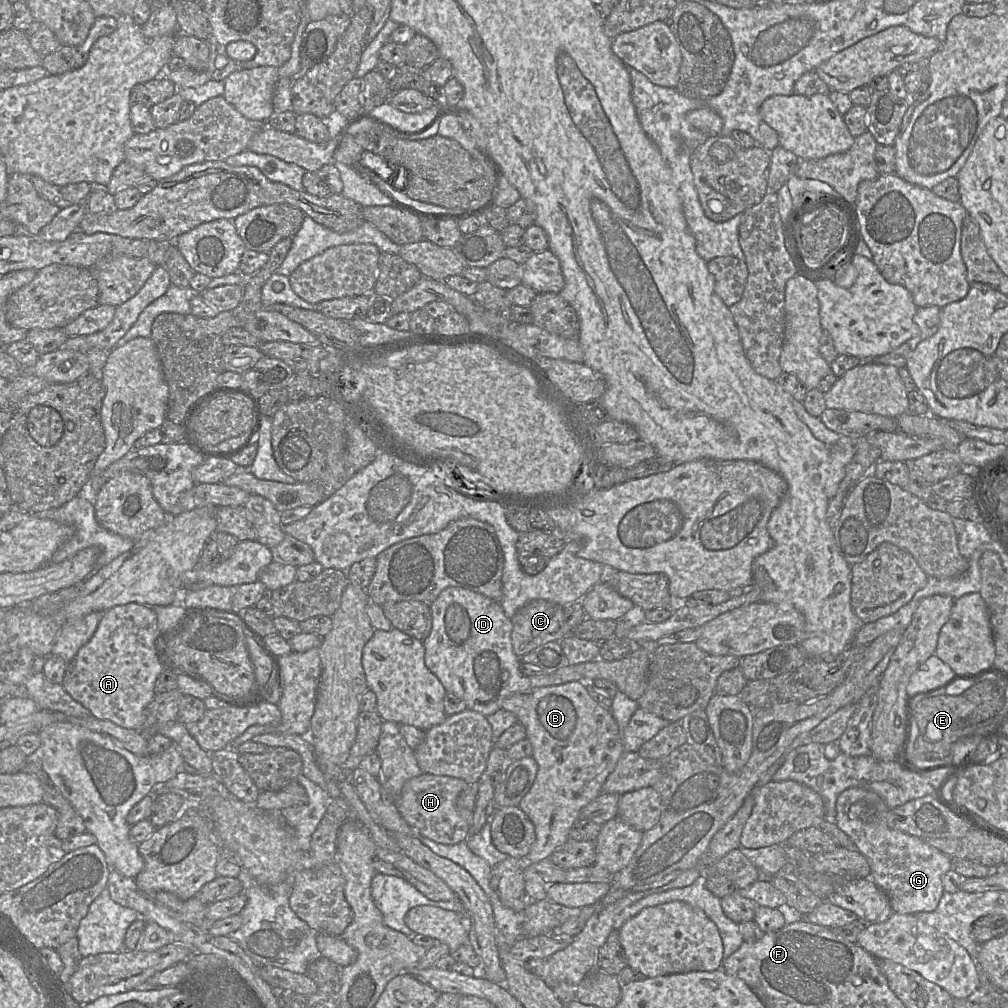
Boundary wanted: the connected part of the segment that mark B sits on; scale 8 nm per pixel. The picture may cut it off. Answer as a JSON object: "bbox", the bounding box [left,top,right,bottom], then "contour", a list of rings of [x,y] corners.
{"bbox":[502,681,624,867],"contour":[[[572,681],[558,686],[535,688],[533,691],[529,691],[527,693],[514,694],[503,701],[502,709],[513,713],[516,716],[518,722],[520,722],[525,727],[526,738],[530,741],[533,748],[532,757],[535,759],[538,766],[538,771],[533,785],[529,789],[529,791],[523,796],[518,805],[518,807],[530,819],[535,830],[535,842],[531,847],[530,852],[524,859],[519,859],[524,861],[525,867],[526,865],[531,865],[534,863],[538,863],[542,860],[548,859],[557,848],[561,847],[569,840],[569,831],[573,824],[579,820],[578,816],[580,810],[603,792],[603,785],[608,775],[614,770],[619,758],[624,752],[623,743],[617,722],[612,716],[611,711],[602,707],[597,702],[595,702],[592,697],[590,697],[587,692],[585,682]]]}

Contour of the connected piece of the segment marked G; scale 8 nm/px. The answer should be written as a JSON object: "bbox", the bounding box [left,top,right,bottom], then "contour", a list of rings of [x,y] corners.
{"bbox":[835,788,952,912],"contour":[[[848,788],[837,798],[835,823],[867,858],[871,867],[870,879],[887,895],[893,912],[932,912],[944,893],[942,878],[952,869],[952,859],[921,838],[890,828],[889,811],[875,792]]]}

